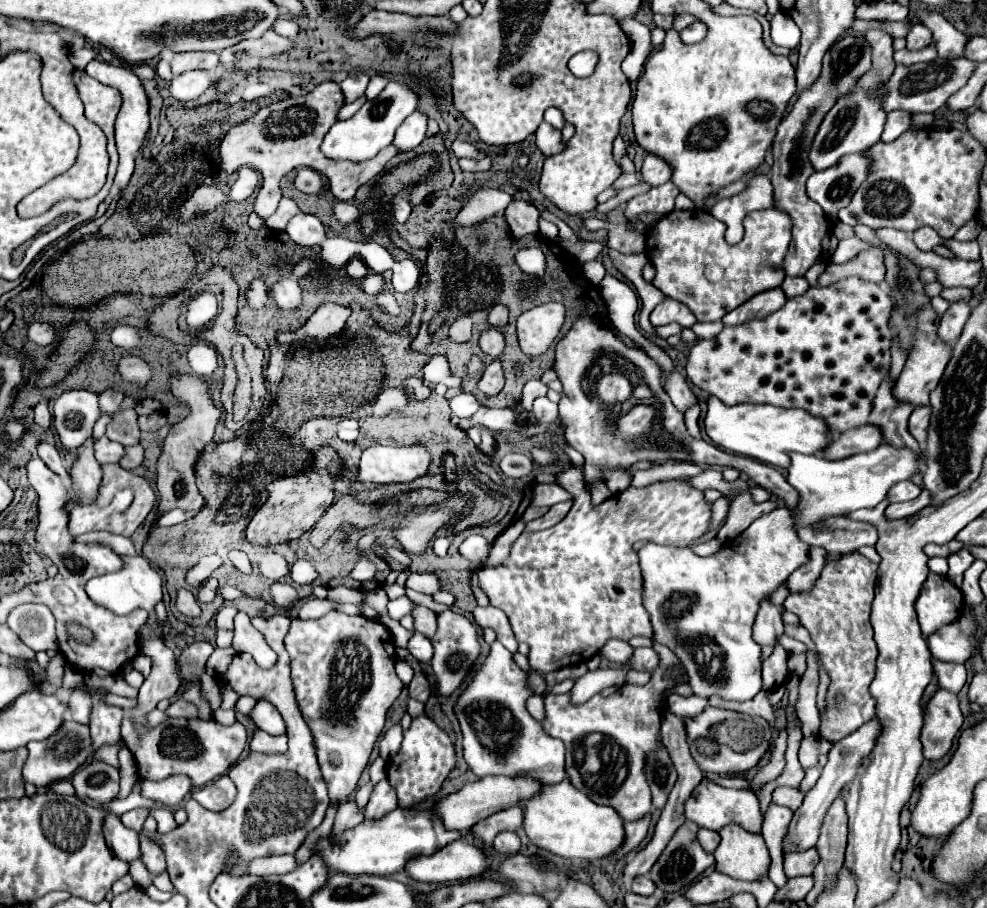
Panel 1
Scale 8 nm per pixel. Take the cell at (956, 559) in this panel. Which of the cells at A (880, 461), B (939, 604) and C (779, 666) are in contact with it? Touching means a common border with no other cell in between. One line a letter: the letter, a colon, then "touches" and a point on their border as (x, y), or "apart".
A: apart
B: touches (952, 583)
C: apart

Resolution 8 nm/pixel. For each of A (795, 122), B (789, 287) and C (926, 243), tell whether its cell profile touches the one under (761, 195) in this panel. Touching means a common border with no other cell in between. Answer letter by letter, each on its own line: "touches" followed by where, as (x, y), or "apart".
A: touches (772, 190)
B: apart
C: apart

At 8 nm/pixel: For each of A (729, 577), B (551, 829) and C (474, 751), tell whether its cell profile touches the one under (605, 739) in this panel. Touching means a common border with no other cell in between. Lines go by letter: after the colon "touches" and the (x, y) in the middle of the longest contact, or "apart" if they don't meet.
A: touches (669, 649)
B: touches (594, 801)
C: touches (556, 738)

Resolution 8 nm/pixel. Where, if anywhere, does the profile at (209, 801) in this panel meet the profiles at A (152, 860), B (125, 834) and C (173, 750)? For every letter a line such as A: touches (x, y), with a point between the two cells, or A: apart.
A: apart
B: apart
C: touches (210, 781)

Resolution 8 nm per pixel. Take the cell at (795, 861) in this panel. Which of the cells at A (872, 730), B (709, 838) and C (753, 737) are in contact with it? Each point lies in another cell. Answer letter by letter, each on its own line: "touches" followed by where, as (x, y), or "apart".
A: touches (799, 850)
B: apart
C: apart

